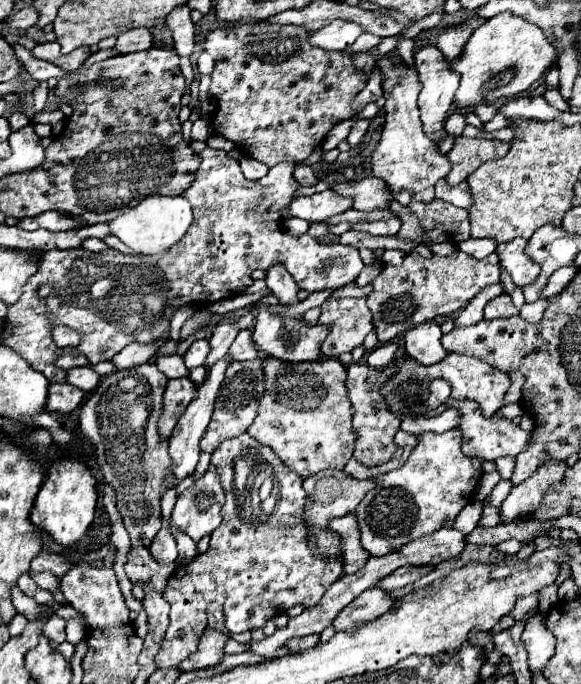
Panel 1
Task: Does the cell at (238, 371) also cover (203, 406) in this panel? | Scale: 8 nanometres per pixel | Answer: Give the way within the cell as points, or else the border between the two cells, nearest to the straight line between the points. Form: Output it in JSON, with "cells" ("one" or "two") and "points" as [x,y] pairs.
{"cells":"two","points":[[200,453],[199,444],[211,423],[215,400],[219,388],[225,379],[228,365]]}

